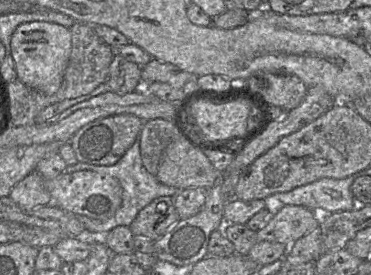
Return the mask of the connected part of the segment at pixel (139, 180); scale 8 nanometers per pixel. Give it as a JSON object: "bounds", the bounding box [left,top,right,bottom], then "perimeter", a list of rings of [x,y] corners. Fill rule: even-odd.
{"bounds":[65,133,180,237],"perimeter":[[[140,133],[134,144],[125,152],[122,158],[111,166],[94,165],[77,162],[66,167],[65,172],[71,173],[79,170],[90,170],[99,173],[106,173],[116,178],[122,187],[122,204],[111,218],[107,220],[92,219],[87,216],[77,215],[78,220],[84,225],[86,234],[91,237],[101,237],[117,226],[129,227],[136,218],[137,214],[156,198],[162,196],[174,197],[180,190],[175,187],[167,186],[158,181],[156,176],[146,171],[140,156]]]}

